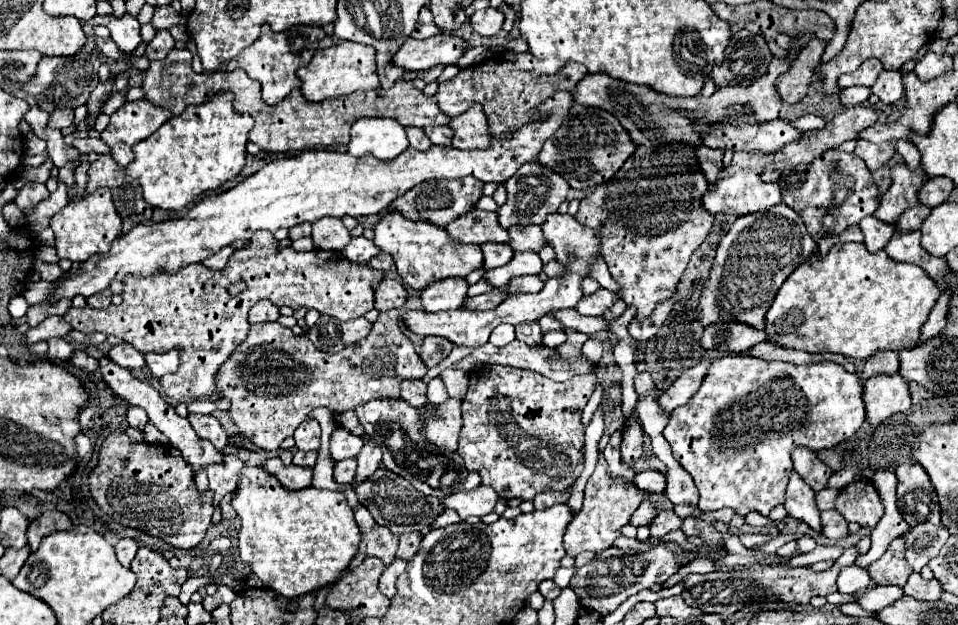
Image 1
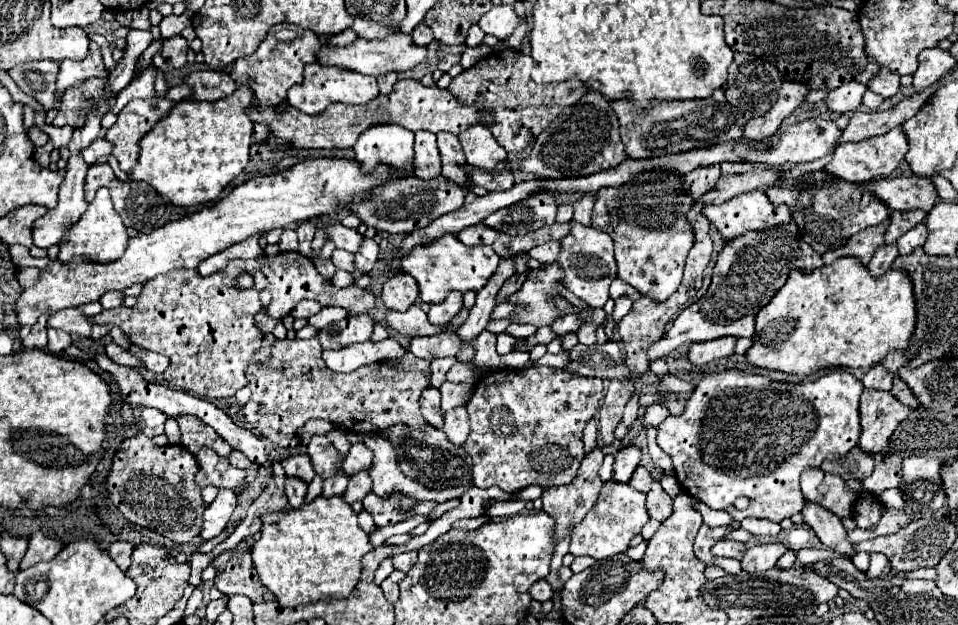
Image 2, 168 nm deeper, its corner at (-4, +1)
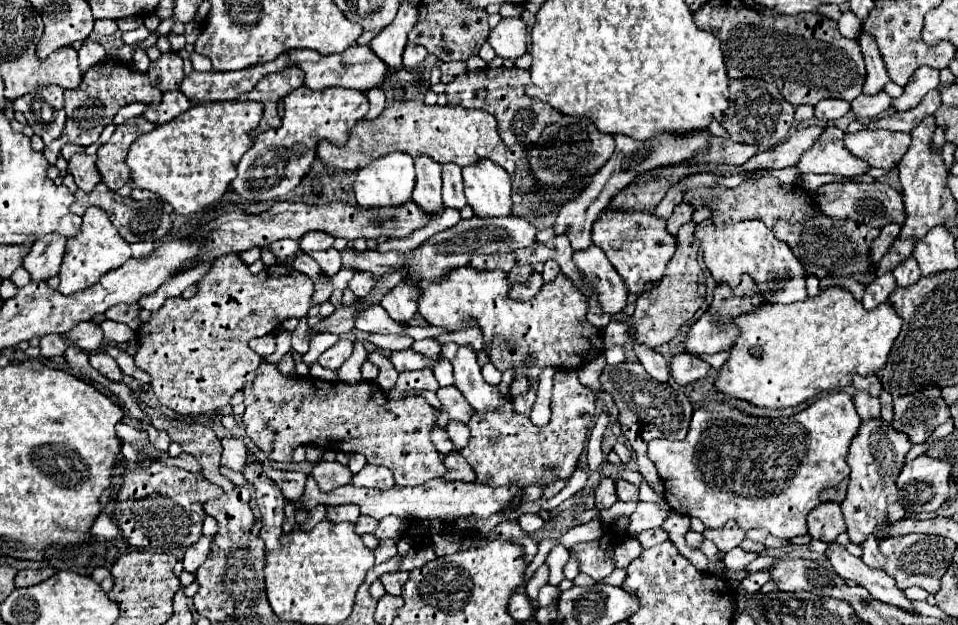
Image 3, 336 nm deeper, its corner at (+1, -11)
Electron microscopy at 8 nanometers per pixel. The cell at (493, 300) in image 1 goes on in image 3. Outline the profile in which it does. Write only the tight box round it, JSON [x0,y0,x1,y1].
[511,272,543,300]

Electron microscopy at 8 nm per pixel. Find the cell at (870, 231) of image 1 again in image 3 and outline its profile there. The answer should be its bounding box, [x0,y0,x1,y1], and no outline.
[861,274,897,310]

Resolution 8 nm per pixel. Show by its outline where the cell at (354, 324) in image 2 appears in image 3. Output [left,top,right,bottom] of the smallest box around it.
[317,340,353,370]

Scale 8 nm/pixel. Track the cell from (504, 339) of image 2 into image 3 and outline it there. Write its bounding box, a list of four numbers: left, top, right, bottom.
[481,362,502,386]

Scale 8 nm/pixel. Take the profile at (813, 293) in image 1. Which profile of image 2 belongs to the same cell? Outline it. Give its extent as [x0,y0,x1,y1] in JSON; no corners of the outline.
[746,256,916,374]

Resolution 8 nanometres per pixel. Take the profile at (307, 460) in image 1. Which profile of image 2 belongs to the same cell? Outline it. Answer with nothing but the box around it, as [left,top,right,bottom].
[282,454,314,482]

